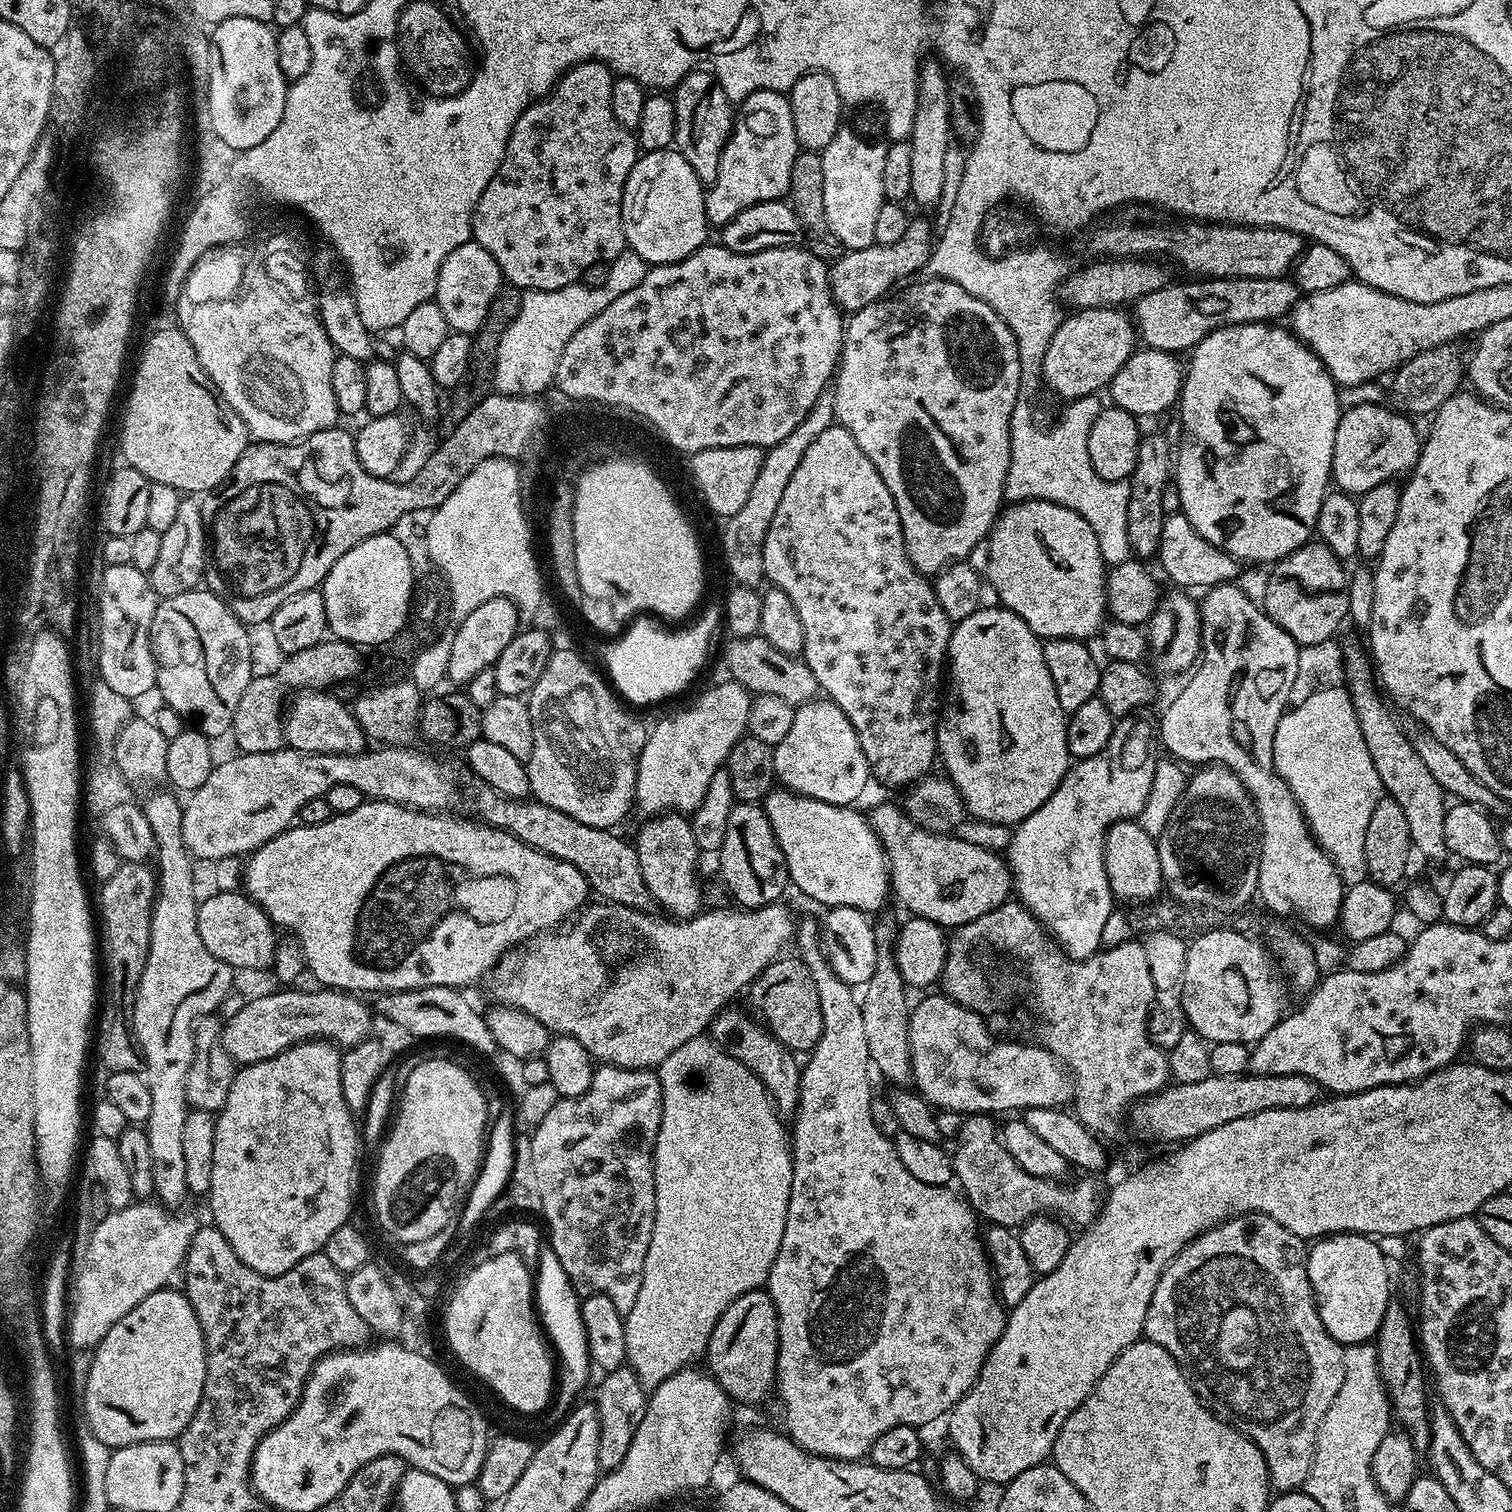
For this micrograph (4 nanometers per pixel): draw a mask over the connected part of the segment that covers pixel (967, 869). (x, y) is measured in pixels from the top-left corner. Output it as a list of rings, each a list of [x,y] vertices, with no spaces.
[[[899,803],[874,805],[870,823],[888,859],[891,891],[913,917],[928,919],[943,930],[955,930],[1009,903],[1013,880],[1003,855],[966,842],[959,834],[923,828],[909,818]]]

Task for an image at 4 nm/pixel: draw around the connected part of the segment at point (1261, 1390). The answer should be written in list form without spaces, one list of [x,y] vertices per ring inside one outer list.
[[[1250,1212],[1243,1216],[1234,1216],[1230,1220],[1219,1224],[1217,1228],[1210,1229],[1209,1232],[1203,1232],[1197,1236],[1191,1244],[1187,1244],[1179,1254],[1171,1260],[1166,1266],[1166,1270],[1162,1274],[1162,1278],[1158,1278],[1158,1286],[1154,1286],[1154,1298],[1150,1298],[1150,1310],[1146,1310],[1146,1322],[1144,1323],[1144,1336],[1150,1342],[1154,1342],[1158,1346],[1162,1346],[1162,1350],[1166,1350],[1170,1355],[1180,1363],[1180,1367],[1184,1369],[1191,1386],[1200,1396],[1200,1399],[1216,1413],[1217,1416],[1228,1421],[1234,1428],[1239,1428],[1244,1435],[1249,1436],[1258,1446],[1258,1450],[1262,1450],[1262,1458],[1266,1458],[1266,1466],[1268,1467],[1269,1485],[1277,1493],[1294,1492],[1303,1489],[1306,1478],[1310,1474],[1310,1466],[1314,1462],[1314,1450],[1316,1449],[1316,1439],[1318,1438],[1318,1430],[1322,1426],[1322,1418],[1326,1418],[1326,1410],[1330,1410],[1330,1402],[1334,1402],[1334,1397],[1338,1395],[1338,1390],[1342,1386],[1342,1358],[1344,1357],[1345,1345],[1339,1344],[1333,1336],[1328,1335],[1326,1326],[1322,1326],[1322,1318],[1316,1309],[1316,1296],[1312,1292],[1310,1286],[1310,1278],[1308,1277],[1308,1248],[1305,1241],[1300,1237],[1290,1234],[1290,1230],[1286,1230],[1286,1226],[1278,1226],[1278,1222],[1274,1222],[1274,1218],[1269,1216],[1261,1216],[1259,1212]]]

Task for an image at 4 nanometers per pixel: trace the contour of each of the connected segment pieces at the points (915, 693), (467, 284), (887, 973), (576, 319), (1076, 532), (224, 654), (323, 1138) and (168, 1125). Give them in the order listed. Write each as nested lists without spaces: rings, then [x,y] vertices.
[[[833,426],[822,430],[822,434],[818,434],[818,438],[814,438],[814,442],[810,442],[810,446],[806,446],[806,454],[802,454],[802,462],[798,462],[798,470],[794,470],[790,482],[786,485],[786,491],[782,494],[782,502],[778,502],[778,510],[774,510],[774,518],[770,522],[770,530],[766,534],[766,542],[764,543],[764,575],[767,583],[773,588],[780,588],[782,594],[790,597],[790,602],[794,602],[794,610],[798,610],[798,619],[802,621],[802,634],[804,635],[804,650],[802,659],[804,663],[810,666],[810,671],[813,672],[814,678],[818,678],[820,683],[820,692],[827,699],[833,700],[842,710],[842,714],[846,714],[846,718],[850,718],[850,726],[854,726],[854,734],[858,734],[858,742],[862,742],[862,754],[866,754],[866,762],[868,763],[868,771],[871,779],[876,780],[880,784],[885,784],[888,788],[907,789],[909,786],[916,783],[918,780],[924,779],[933,771],[932,763],[935,765],[938,760],[936,750],[936,725],[938,723],[938,709],[942,704],[942,680],[940,684],[940,675],[945,675],[946,661],[948,658],[948,643],[952,637],[954,627],[953,621],[949,620],[948,615],[942,610],[942,606],[936,597],[936,589],[933,581],[922,575],[917,568],[910,562],[910,558],[906,554],[906,546],[902,538],[902,522],[898,518],[898,510],[894,506],[894,498],[890,494],[890,490],[886,490],[886,482],[882,482],[882,474],[878,474],[878,470],[874,470],[874,462],[870,462],[870,458],[866,458],[866,454],[862,454],[862,446],[858,446],[858,442],[854,442],[854,438],[847,432],[845,428]]]
[[[469,242],[458,246],[458,250],[450,250],[438,270],[434,303],[442,310],[449,329],[453,332],[475,334],[486,322],[490,306],[502,287],[502,277],[498,262],[490,258],[490,254],[482,245]]]
[[[877,919],[874,924],[874,938],[878,950],[878,962],[870,982],[863,985],[860,1009],[862,1023],[866,1030],[866,1050],[870,1050],[870,1064],[877,1073],[881,1072],[892,1086],[904,1086],[912,1079],[910,1058],[910,988],[899,972],[893,948],[896,945],[898,924],[892,920]]]
[[[631,250],[618,254],[618,258],[607,265],[608,273],[601,284],[584,284],[585,282],[567,284],[558,290],[525,291],[522,303],[515,320],[509,320],[502,338],[498,342],[496,363],[492,366],[491,383],[496,383],[495,391],[505,396],[539,397],[543,388],[552,388],[558,358],[562,358],[562,350],[574,334],[590,318],[602,314],[614,298],[622,298],[626,290],[634,290],[642,278],[646,278],[649,264]]]
[[[1045,500],[1009,503],[992,525],[987,548],[987,583],[998,594],[1000,604],[1018,614],[1035,636],[1088,642],[1103,629],[1109,569],[1098,546],[1098,534],[1090,530],[1090,522],[1082,514]]]
[[[193,590],[182,594],[174,594],[173,596],[165,596],[157,603],[154,622],[152,623],[152,653],[156,659],[156,688],[158,693],[160,692],[161,698],[164,699],[161,701],[167,707],[173,708],[178,715],[184,717],[185,721],[191,722],[196,731],[202,733],[203,736],[217,738],[216,736],[222,735],[223,732],[225,735],[231,729],[234,710],[238,710],[242,690],[246,690],[246,686],[252,681],[248,631],[249,629],[226,606],[226,602],[222,602],[222,598],[211,590]]]
[[[304,1040],[274,1058],[245,1064],[237,1071],[230,1086],[230,1094],[226,1094],[226,1102],[216,1116],[214,1171],[210,1174],[210,1190],[206,1194],[206,1201],[208,1200],[209,1206],[212,1207],[211,1223],[223,1234],[226,1242],[230,1242],[234,1254],[238,1254],[243,1264],[263,1276],[286,1274],[286,1270],[298,1266],[302,1258],[310,1258],[310,1254],[323,1252],[330,1234],[349,1223],[351,1216],[348,1215],[351,1214],[352,1203],[356,1200],[356,1183],[360,1180],[362,1136],[358,1131],[357,1117],[346,1106],[346,1098],[342,1098],[341,1055],[341,1049],[327,1040]]]
[[[152,790],[142,800],[144,817],[150,822],[150,830],[156,839],[155,851],[160,852],[160,868],[156,881],[156,903],[152,906],[150,922],[150,950],[146,958],[146,966],[142,970],[140,984],[136,987],[136,1001],[132,1007],[132,1030],[140,1044],[140,1052],[144,1056],[143,1075],[150,1086],[150,1118],[143,1125],[146,1142],[150,1142],[150,1159],[154,1162],[154,1196],[165,1206],[180,1206],[190,1193],[186,1186],[186,1161],[182,1146],[182,1134],[186,1114],[190,1105],[186,1098],[186,1078],[190,1074],[192,1059],[196,1057],[196,1020],[203,1016],[213,1015],[221,1007],[233,991],[234,969],[226,962],[214,958],[206,946],[202,946],[202,938],[198,938],[198,922],[196,910],[196,872],[192,869],[194,857],[184,844],[184,810],[181,801],[171,796],[173,793]]]

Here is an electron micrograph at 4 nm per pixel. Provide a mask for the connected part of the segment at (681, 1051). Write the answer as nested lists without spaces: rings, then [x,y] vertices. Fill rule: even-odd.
[[[707,1035],[690,1038],[690,1042],[682,1042],[670,1058],[666,1058],[658,1069],[660,1089],[662,1090],[662,1118],[656,1139],[656,1152],[652,1155],[654,1162],[654,1182],[656,1183],[656,1213],[654,1214],[654,1230],[650,1238],[650,1246],[644,1263],[642,1286],[638,1290],[638,1298],[634,1306],[624,1316],[626,1330],[626,1364],[635,1372],[645,1389],[656,1388],[675,1372],[681,1372],[693,1362],[705,1355],[710,1342],[710,1334],[714,1334],[714,1326],[720,1315],[728,1309],[742,1294],[763,1289],[768,1282],[770,1266],[774,1266],[774,1258],[778,1254],[778,1246],[782,1246],[782,1230],[786,1230],[786,1214],[792,1189],[792,1149],[790,1136],[784,1133],[781,1113],[772,1107],[768,1099],[768,1091],[762,1086],[758,1077],[742,1062],[738,1062],[725,1052],[715,1040]]]

